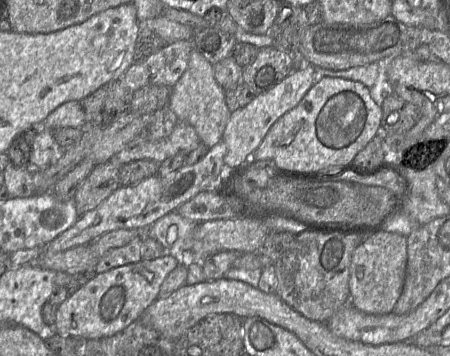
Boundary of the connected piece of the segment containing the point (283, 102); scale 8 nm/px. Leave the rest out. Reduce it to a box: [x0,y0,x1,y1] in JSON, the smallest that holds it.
[222,65,316,168]

